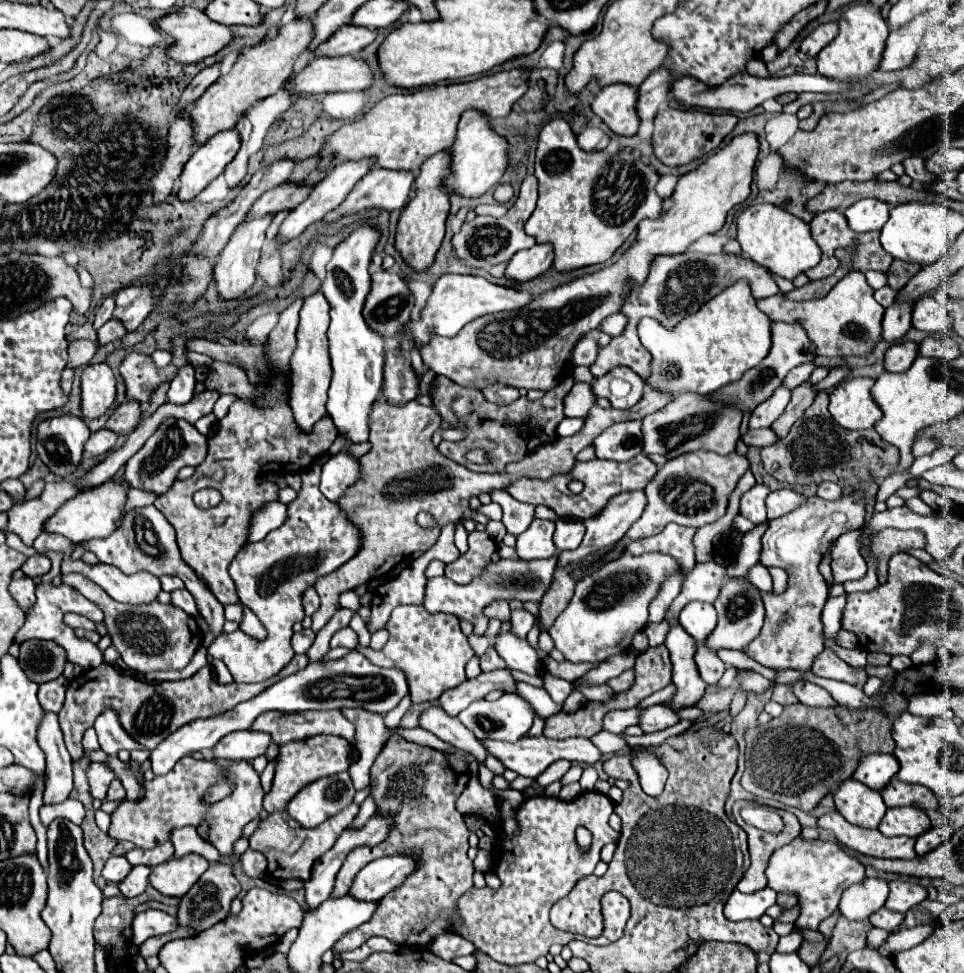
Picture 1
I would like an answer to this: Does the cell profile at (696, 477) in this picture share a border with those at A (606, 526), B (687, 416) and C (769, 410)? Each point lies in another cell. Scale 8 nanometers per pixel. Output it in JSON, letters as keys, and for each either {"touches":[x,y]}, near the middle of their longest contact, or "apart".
{"A":{"touches":[640,515]},"B":{"touches":[703,450]},"C":"apart"}

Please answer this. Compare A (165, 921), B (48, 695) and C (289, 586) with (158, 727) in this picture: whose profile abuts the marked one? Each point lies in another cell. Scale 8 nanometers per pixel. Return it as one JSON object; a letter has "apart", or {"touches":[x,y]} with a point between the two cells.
{"A":"apart","B":{"touches":[64,696]},"C":{"touches":[268,677]}}

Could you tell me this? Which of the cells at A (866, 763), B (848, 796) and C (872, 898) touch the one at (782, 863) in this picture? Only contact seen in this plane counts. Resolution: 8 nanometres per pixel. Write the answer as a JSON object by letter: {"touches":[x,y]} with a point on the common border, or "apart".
{"A":"apart","B":"apart","C":{"touches":[848,887]}}

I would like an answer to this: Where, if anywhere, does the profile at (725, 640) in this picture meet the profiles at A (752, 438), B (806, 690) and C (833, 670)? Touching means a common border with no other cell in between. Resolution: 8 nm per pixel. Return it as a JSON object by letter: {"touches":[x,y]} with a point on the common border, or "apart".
{"A":"apart","B":"apart","C":"apart"}

